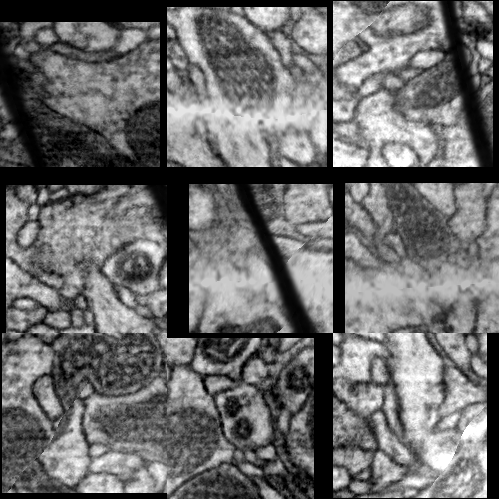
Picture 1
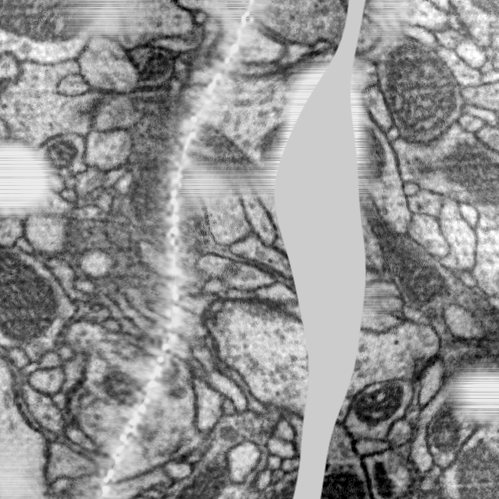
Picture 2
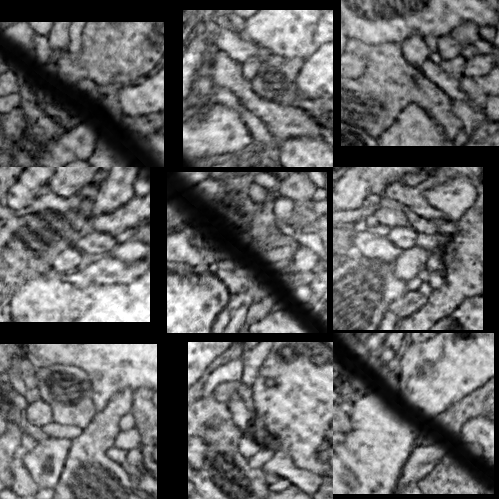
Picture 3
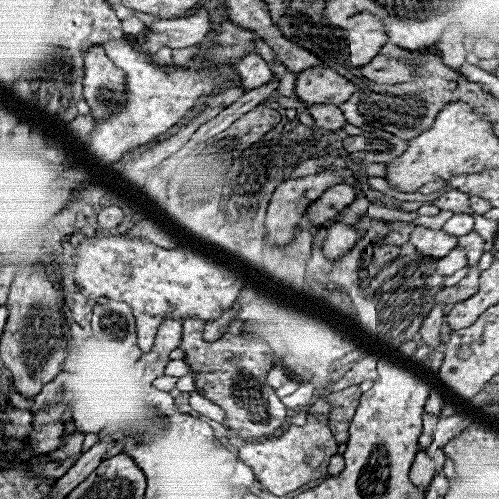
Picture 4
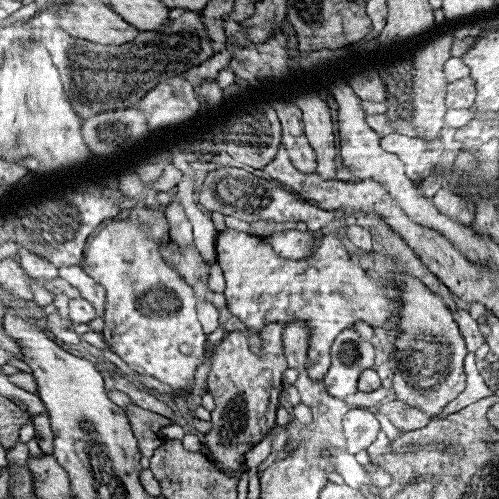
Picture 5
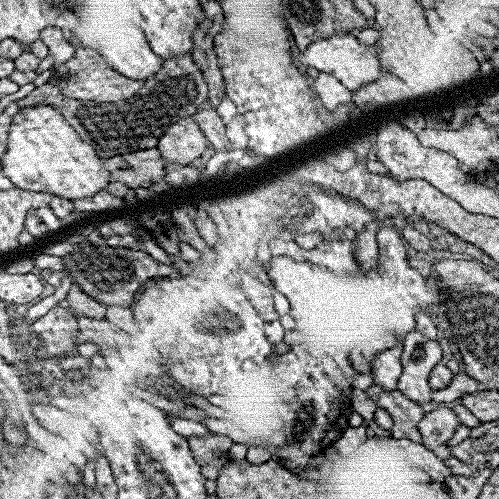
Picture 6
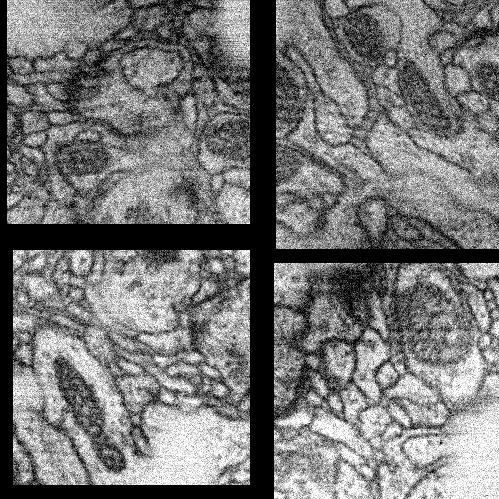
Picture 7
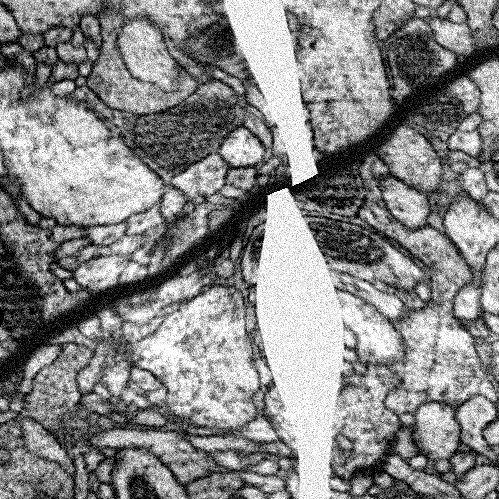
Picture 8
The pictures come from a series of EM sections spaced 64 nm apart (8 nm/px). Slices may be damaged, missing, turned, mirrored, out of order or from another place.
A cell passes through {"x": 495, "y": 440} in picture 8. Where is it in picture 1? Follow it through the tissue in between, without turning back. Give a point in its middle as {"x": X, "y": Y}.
{"x": 256, "y": 371}

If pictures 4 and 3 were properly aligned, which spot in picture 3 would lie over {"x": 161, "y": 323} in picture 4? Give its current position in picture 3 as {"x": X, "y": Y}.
{"x": 116, "y": 386}

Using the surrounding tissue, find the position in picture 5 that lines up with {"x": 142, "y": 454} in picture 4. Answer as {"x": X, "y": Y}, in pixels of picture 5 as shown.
{"x": 317, "y": 489}

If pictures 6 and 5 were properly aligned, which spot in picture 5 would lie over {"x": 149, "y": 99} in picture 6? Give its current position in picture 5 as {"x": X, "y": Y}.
{"x": 144, "y": 48}

